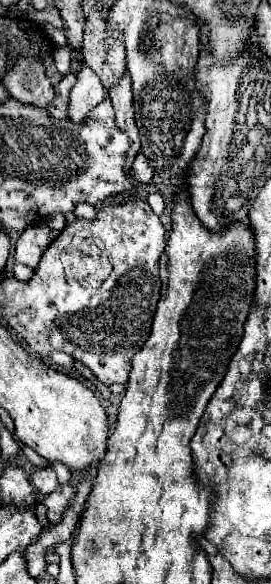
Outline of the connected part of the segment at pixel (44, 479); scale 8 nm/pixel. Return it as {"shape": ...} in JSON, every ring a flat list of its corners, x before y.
{"shape":[[40,468,40,470,34,470,30,474,30,482,40,494,48,494,48,492,56,490,58,478,56,478,56,472,52,468]]}

